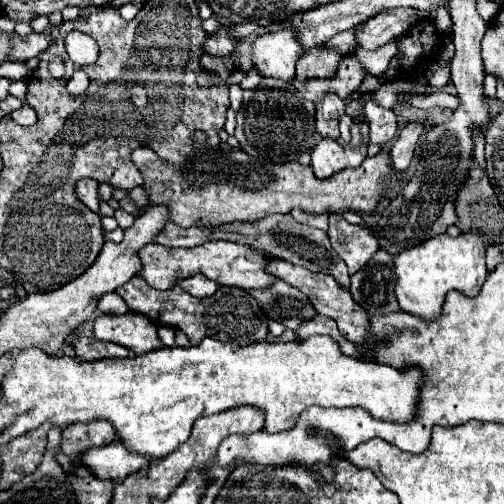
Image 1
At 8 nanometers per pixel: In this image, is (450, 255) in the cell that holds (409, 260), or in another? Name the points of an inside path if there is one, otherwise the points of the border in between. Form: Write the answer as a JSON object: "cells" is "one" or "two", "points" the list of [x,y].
{"cells":"one","points":[[415,260],[437,255]]}

